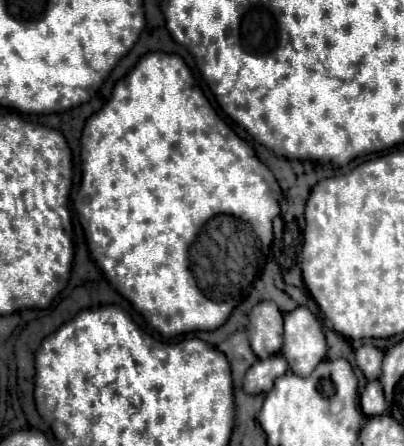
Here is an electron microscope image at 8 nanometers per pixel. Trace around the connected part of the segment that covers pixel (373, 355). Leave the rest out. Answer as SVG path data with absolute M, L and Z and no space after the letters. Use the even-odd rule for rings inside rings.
M362 345L356 349L356 365L366 375L368 381L374 381L380 377L380 365L382 365L382 351L374 345Z

